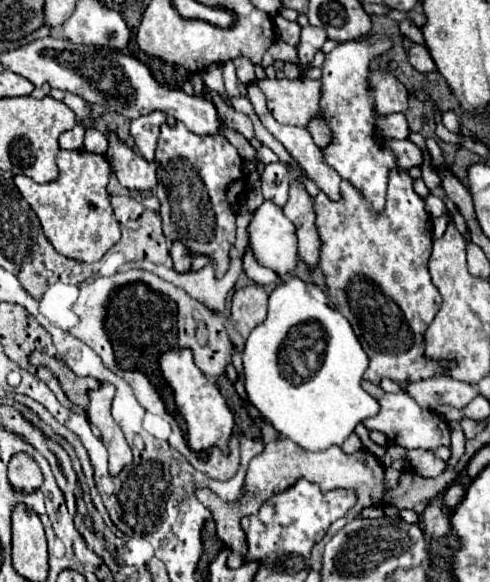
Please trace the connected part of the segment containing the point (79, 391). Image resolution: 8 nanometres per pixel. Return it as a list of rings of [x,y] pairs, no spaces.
[[[34,351],[32,357],[30,357],[32,365],[42,365],[46,369],[52,371],[52,375],[60,381],[60,387],[64,389],[64,393],[68,395],[68,399],[74,403],[74,405],[80,405],[80,407],[88,407],[88,387],[90,389],[96,389],[100,383],[92,377],[76,377],[60,359],[56,357],[48,357],[40,351]]]

